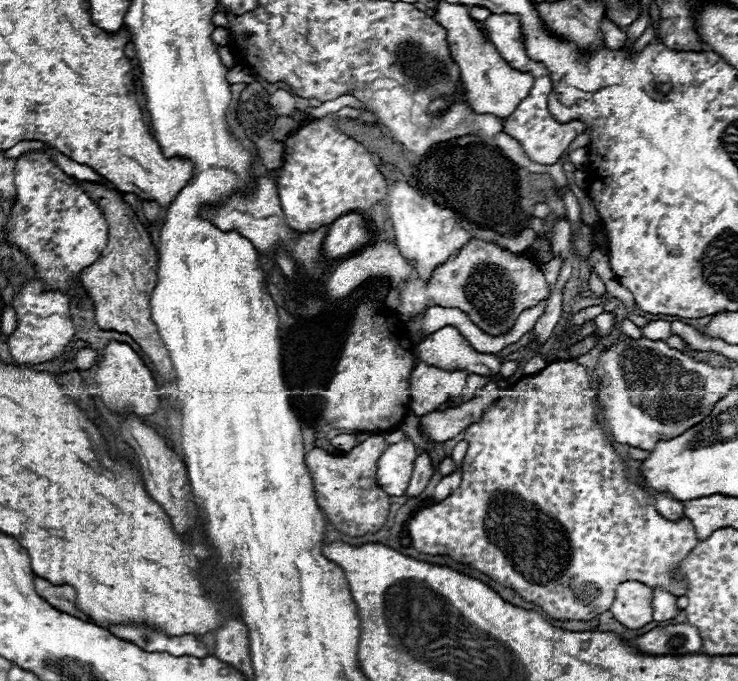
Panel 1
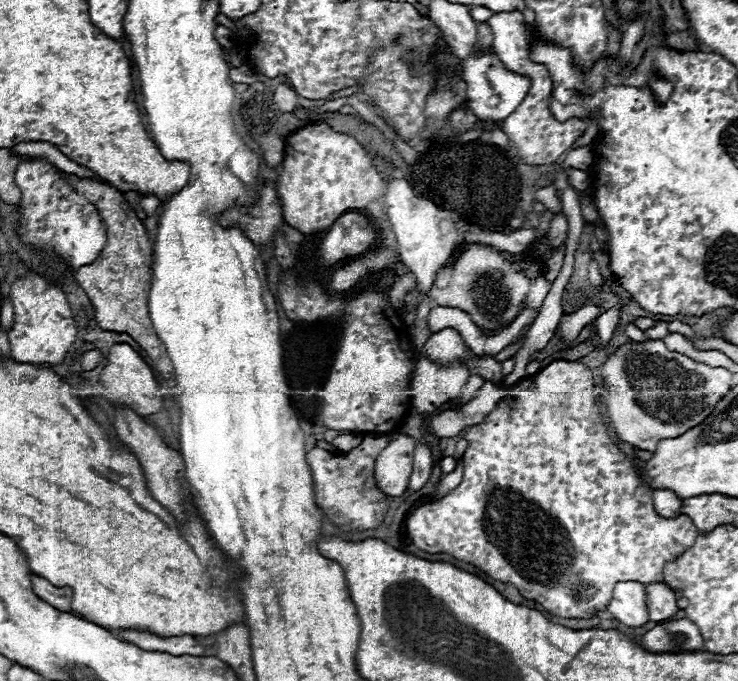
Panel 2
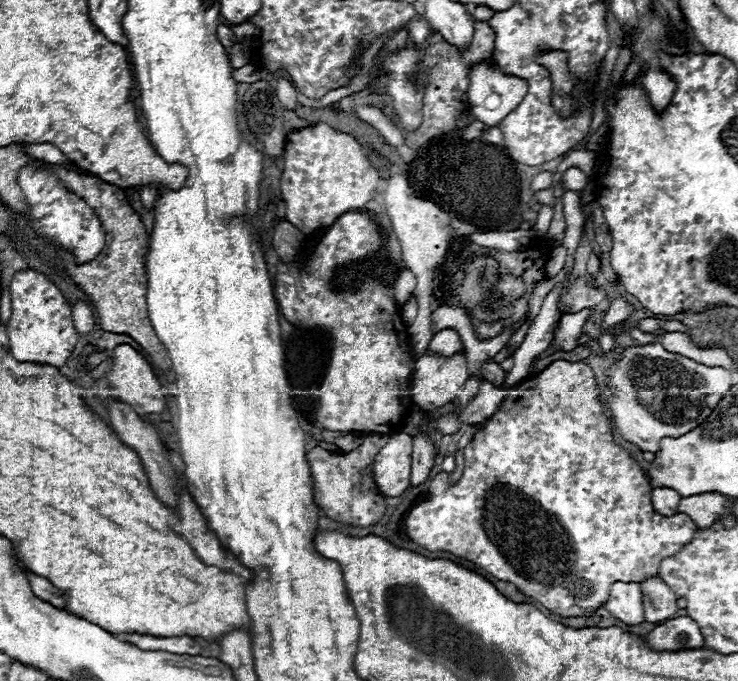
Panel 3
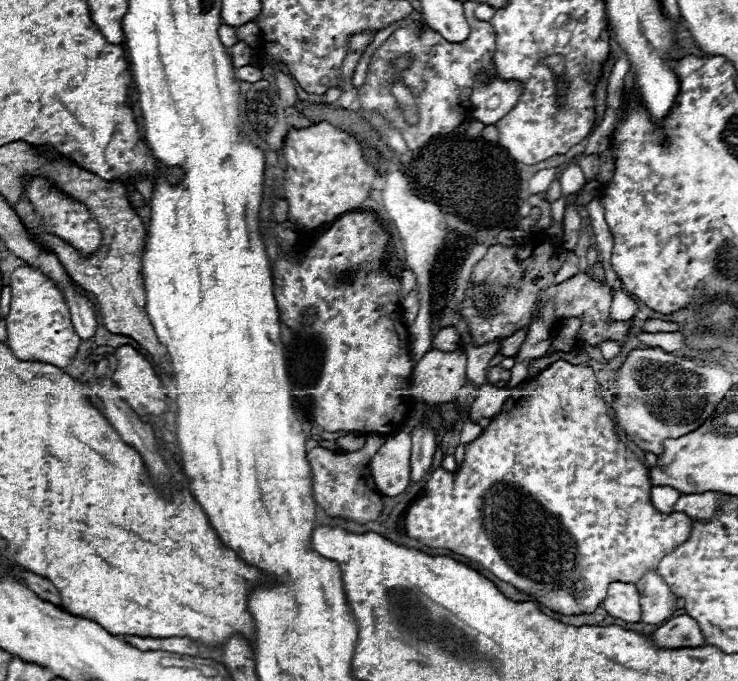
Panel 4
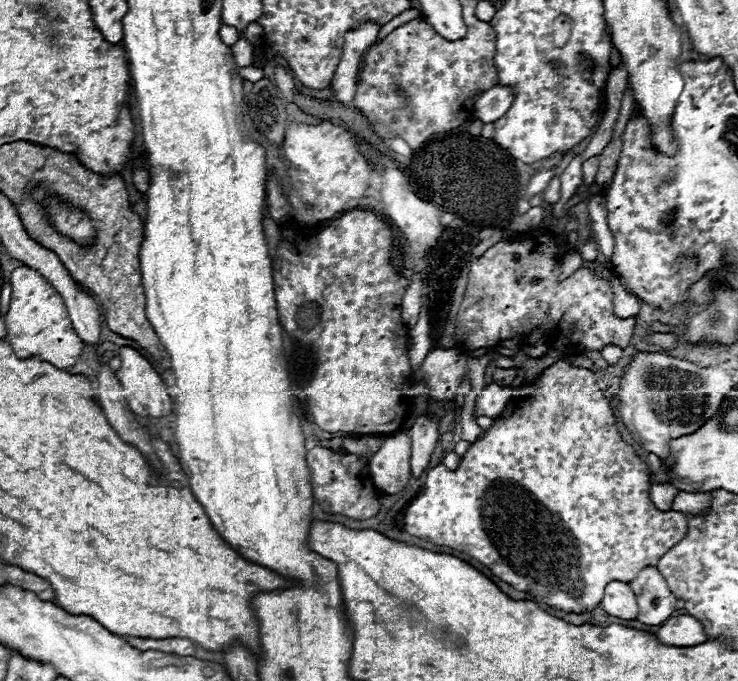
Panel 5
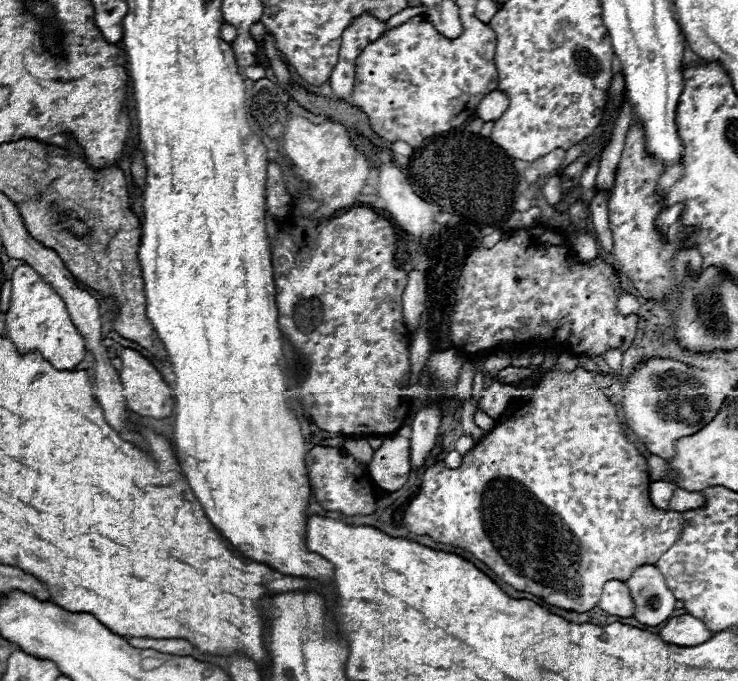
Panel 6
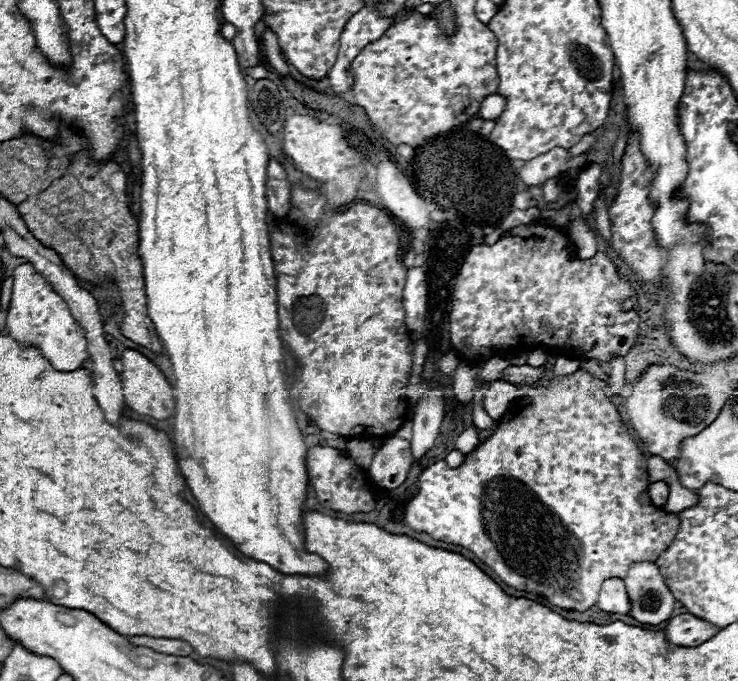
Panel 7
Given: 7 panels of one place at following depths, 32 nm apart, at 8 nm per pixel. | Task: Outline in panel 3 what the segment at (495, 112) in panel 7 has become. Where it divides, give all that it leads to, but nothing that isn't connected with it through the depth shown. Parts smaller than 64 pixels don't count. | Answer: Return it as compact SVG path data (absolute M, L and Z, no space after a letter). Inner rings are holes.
M492 62L492 68L482 64L470 72L470 112L486 126L496 126L506 118L520 104L524 94L526 80L504 76L496 62Z

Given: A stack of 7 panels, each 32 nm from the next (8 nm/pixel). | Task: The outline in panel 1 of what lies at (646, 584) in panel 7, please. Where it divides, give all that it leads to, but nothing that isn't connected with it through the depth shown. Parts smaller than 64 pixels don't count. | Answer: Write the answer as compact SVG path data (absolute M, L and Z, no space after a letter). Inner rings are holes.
M652 588L652 618L656 622L674 620L680 608L676 606L676 596L666 592L664 588Z

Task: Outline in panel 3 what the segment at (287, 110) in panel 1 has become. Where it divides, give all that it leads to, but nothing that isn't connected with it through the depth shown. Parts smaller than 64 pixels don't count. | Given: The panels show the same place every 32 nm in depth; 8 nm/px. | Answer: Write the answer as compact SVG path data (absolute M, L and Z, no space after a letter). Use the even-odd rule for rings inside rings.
M278 76L278 88L276 88L276 94L278 94L278 100L282 102L284 108L294 108L296 106L296 88L294 84L284 78L284 76Z

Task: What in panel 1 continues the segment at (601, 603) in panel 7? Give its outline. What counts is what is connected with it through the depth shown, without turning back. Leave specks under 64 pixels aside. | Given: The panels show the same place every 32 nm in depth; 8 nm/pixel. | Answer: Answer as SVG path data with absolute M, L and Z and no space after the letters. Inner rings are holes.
M622 582L616 588L610 612L626 628L642 628L652 622L652 590L642 582Z

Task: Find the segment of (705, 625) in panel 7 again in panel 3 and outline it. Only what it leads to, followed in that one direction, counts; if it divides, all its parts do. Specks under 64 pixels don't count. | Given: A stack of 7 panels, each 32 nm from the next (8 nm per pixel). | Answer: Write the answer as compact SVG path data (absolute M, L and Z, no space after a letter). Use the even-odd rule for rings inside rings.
M688 616L666 620L658 628L654 628L646 636L646 640L656 650L686 650L704 646L704 638L698 624Z

